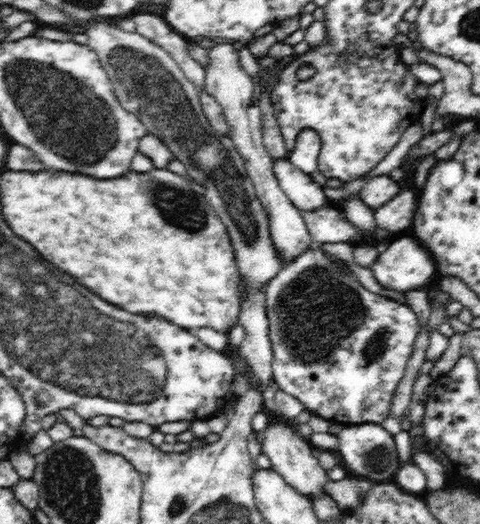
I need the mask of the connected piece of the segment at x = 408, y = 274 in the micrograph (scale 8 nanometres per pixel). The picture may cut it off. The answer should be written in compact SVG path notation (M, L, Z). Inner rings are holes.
M409 233L397 236L397 241L390 243L388 248L379 256L379 259L376 259L369 268L377 283L382 287L403 293L427 287L433 273L437 271L436 263L431 254Z

